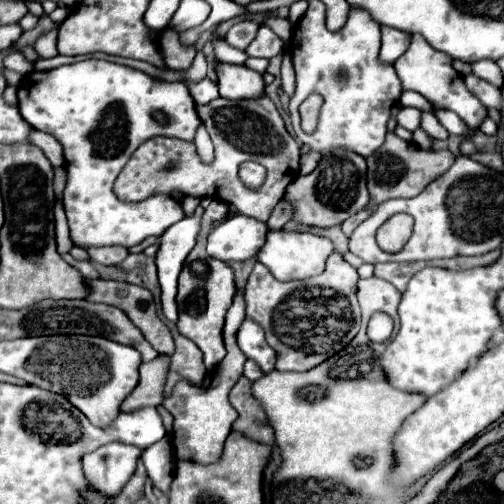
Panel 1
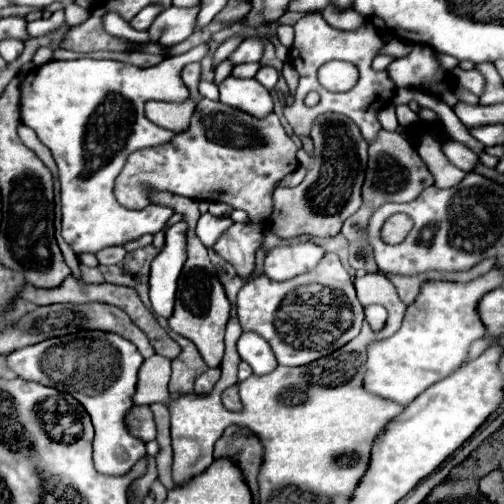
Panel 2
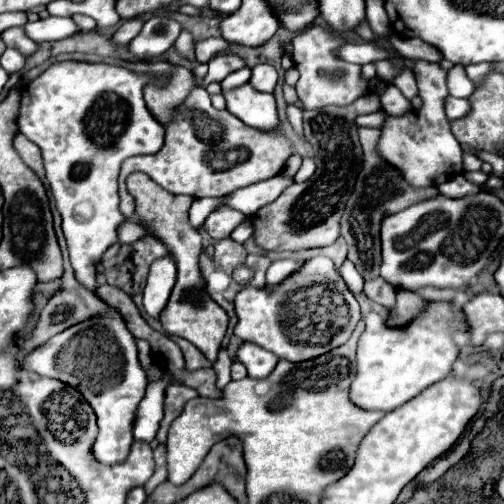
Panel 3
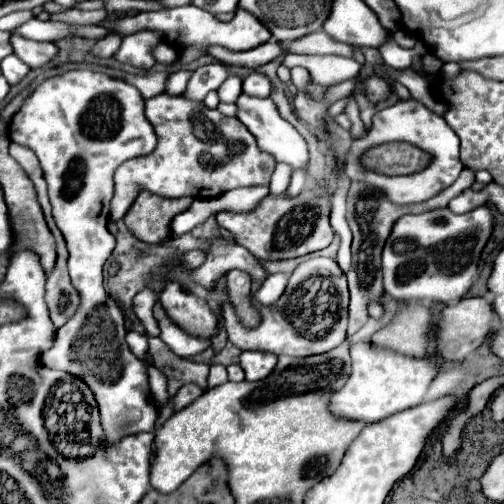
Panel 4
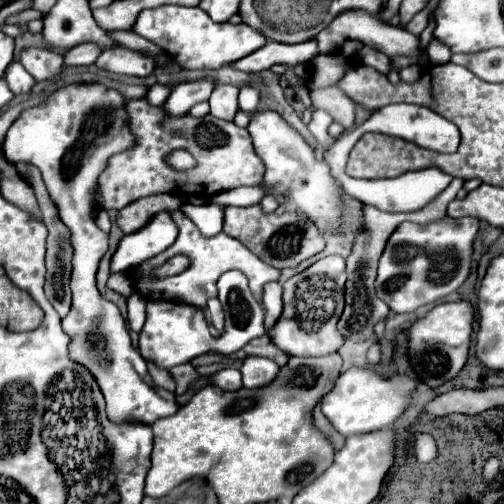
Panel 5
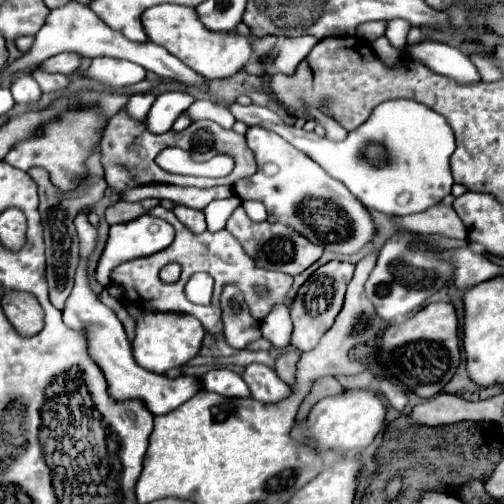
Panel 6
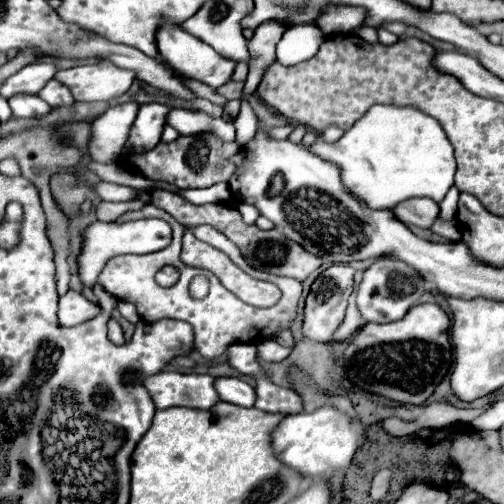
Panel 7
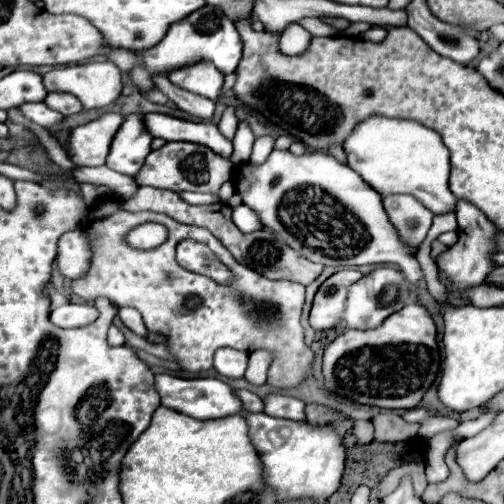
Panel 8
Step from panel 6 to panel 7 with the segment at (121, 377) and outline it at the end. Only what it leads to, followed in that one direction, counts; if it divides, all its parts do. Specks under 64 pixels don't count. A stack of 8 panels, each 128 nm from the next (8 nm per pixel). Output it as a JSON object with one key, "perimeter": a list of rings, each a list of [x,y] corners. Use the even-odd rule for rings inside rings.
{"perimeter":[[[66,292],[58,302],[58,320],[62,326],[78,326],[86,320],[92,320],[100,308],[86,300],[80,292]],[[110,318],[110,322],[108,322],[108,338],[114,344],[124,344],[124,332],[122,332],[120,324],[114,318]],[[158,372],[144,380],[144,386],[152,394],[156,408],[184,406],[196,410],[210,410],[220,402],[214,388],[214,376],[208,374],[178,374],[178,372]]]}

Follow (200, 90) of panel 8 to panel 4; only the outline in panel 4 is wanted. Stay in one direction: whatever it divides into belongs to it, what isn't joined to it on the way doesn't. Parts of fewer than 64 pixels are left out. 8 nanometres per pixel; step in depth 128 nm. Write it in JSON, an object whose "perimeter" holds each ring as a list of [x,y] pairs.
{"perimeter":[[[192,4],[182,6],[182,8],[164,8],[156,12],[140,12],[130,18],[120,18],[116,24],[108,24],[112,30],[120,32],[122,36],[140,32],[140,30],[160,30],[162,38],[166,44],[170,44],[176,50],[186,50],[186,48],[196,48],[200,50],[202,56],[208,56],[208,50],[212,46],[222,46],[232,52],[244,52],[252,50],[264,42],[270,40],[270,32],[266,26],[262,26],[254,16],[250,16],[246,10],[236,10],[236,16],[230,22],[220,22],[216,20],[210,12],[204,12]]]}

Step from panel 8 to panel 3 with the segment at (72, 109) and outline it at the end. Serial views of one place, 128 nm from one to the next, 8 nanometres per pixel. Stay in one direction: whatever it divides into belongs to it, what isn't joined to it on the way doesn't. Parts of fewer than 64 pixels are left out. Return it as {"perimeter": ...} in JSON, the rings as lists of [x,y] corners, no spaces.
{"perimeter":[[[8,28],[6,32],[2,32],[2,40],[8,48],[16,48],[26,58],[38,50],[38,44],[24,34],[24,28]]]}

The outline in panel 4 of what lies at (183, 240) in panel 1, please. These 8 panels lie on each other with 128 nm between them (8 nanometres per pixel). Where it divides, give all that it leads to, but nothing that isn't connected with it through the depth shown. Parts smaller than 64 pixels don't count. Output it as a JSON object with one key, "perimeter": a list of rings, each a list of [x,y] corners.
{"perimeter":[[[152,290],[138,292],[138,294],[134,296],[134,300],[132,300],[132,304],[134,304],[134,314],[136,314],[136,318],[140,320],[140,324],[144,326],[146,336],[158,336],[158,334],[160,334],[160,330],[158,330],[158,326],[156,326],[156,320],[154,320],[154,316],[152,316],[152,306],[154,306],[156,300],[158,300],[158,294],[152,292]]]}

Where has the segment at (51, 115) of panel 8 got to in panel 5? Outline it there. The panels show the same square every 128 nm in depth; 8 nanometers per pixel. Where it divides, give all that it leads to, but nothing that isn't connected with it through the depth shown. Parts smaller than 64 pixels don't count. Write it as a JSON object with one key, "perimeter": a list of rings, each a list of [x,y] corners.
{"perimeter":[[[12,62],[8,66],[8,70],[6,70],[6,82],[8,82],[8,86],[10,86],[10,90],[12,90],[14,96],[28,94],[34,88],[34,84],[36,84],[36,80],[18,62]]]}

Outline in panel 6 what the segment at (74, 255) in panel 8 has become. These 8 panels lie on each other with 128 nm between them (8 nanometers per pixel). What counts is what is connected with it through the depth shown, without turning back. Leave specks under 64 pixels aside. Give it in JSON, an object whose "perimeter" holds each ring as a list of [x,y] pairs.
{"perimeter":[[[140,216],[136,220],[124,222],[124,224],[114,224],[108,230],[108,240],[106,240],[106,248],[98,260],[96,266],[96,282],[100,282],[102,286],[110,284],[110,270],[116,268],[118,264],[132,260],[132,258],[142,258],[142,256],[150,256],[154,252],[160,252],[164,248],[168,248],[174,240],[174,228],[162,220],[162,218],[154,218],[154,216]]]}

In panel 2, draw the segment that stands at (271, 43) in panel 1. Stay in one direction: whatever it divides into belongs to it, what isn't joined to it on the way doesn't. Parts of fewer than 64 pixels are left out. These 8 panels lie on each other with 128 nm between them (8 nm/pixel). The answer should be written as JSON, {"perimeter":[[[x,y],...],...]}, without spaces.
{"perimeter":[[[244,40],[230,56],[228,60],[236,66],[236,64],[244,64],[244,62],[258,62],[262,58],[262,42],[260,40]]]}

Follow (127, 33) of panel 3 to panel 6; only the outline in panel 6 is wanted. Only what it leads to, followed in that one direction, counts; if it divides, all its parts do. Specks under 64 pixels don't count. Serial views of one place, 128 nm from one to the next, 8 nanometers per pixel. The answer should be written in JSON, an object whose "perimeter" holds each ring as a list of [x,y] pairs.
{"perimeter":[[[66,52],[66,54],[56,54],[56,56],[52,56],[52,58],[48,58],[44,64],[40,64],[38,68],[44,68],[46,72],[60,72],[60,74],[72,74],[72,72],[76,72],[78,70],[78,66],[80,66],[80,56],[78,54],[70,54],[70,52]]]}

